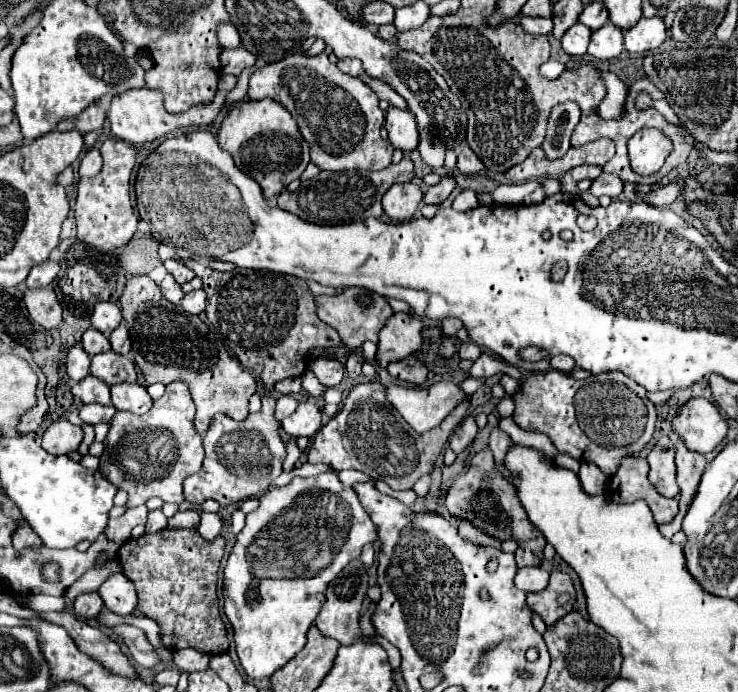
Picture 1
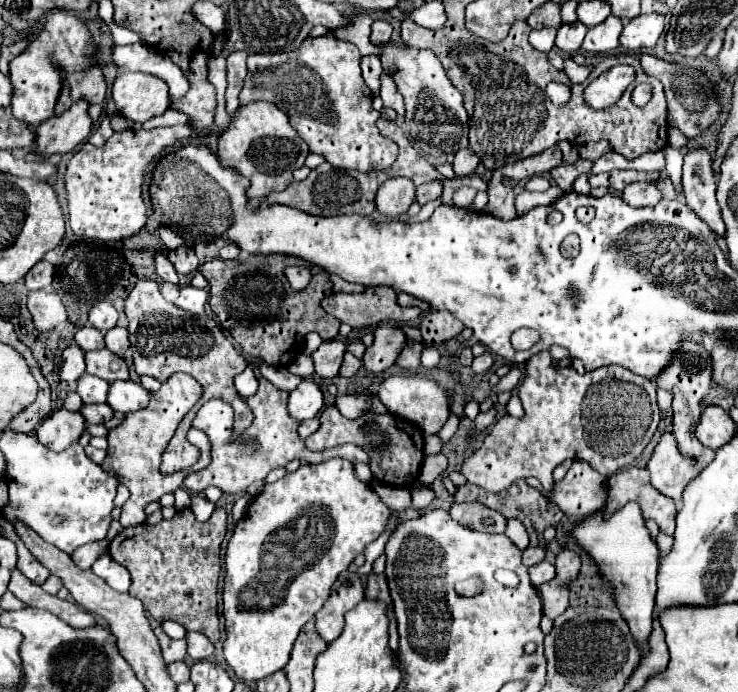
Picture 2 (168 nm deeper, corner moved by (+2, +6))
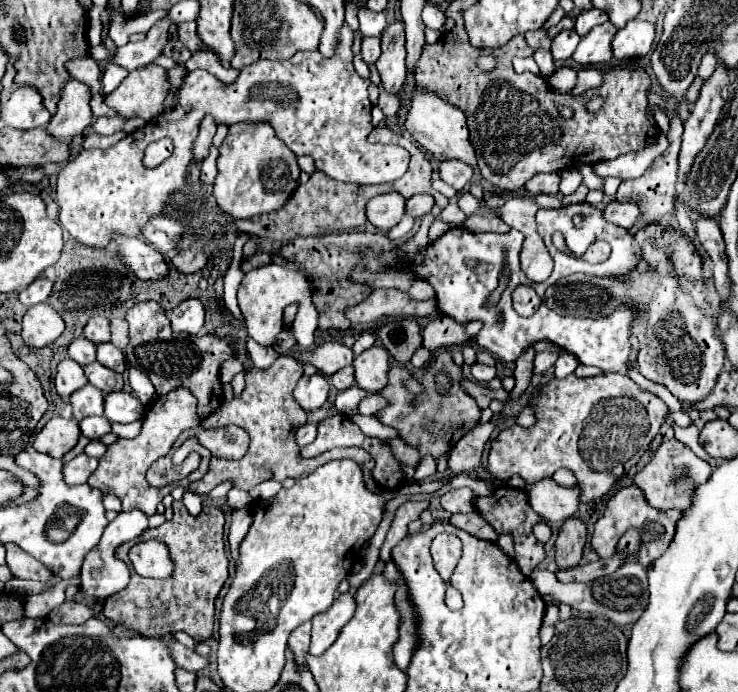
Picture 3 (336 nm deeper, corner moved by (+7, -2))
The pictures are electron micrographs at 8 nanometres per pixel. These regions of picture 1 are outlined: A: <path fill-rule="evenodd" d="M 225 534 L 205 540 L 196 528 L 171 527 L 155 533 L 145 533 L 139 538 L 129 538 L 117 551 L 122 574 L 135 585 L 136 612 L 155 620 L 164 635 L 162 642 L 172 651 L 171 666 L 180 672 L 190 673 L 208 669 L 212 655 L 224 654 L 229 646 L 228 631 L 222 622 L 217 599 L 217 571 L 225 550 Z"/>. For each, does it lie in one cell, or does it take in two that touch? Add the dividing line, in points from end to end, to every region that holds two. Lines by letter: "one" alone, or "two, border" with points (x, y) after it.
A: two, border (172, 651), (192, 646), (212, 654)

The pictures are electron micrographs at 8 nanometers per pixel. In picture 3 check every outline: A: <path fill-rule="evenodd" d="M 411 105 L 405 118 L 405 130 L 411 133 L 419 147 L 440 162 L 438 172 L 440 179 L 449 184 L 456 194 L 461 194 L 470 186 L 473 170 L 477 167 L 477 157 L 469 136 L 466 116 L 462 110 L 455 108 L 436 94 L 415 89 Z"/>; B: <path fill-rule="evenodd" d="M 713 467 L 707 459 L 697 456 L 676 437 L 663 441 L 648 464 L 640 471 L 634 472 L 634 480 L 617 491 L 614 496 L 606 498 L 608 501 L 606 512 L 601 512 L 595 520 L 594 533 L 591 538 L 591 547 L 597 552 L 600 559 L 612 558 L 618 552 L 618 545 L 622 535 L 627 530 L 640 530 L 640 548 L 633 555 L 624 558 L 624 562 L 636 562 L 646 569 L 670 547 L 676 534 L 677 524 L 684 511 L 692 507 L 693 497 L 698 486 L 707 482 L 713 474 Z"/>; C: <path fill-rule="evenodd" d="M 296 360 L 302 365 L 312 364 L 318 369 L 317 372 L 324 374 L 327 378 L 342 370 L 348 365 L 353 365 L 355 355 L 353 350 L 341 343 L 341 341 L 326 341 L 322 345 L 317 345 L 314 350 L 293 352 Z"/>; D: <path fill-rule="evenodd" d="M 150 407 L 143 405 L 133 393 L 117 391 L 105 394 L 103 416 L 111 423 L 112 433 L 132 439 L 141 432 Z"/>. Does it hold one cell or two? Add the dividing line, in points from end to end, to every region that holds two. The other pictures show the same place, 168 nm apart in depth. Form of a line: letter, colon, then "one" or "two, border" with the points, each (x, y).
A: two, border (440, 163), (444, 159), (458, 159), (468, 163), (473, 168)
B: two, border (630, 483), (639, 489), (643, 497), (655, 509), (674, 508), (682, 513)
C: one
D: two, border (145, 405), (142, 414), (138, 418), (127, 423), (114, 422), (111, 425)

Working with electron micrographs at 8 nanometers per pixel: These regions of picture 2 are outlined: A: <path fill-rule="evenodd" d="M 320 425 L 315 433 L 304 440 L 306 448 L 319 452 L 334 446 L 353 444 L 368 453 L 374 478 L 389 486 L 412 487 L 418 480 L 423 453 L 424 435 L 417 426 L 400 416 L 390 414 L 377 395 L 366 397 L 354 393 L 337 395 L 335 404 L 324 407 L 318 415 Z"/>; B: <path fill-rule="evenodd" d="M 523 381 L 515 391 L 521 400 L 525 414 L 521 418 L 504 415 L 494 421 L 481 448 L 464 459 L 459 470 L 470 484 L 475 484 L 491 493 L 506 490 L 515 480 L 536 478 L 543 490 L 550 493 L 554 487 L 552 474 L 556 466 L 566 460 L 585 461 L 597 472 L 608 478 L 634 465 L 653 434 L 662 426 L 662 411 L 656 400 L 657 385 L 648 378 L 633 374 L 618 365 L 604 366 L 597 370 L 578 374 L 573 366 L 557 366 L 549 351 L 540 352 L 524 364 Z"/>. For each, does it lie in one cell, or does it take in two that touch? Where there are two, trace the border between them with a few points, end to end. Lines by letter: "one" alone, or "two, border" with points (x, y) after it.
A: two, border (334, 405), (343, 416), (349, 418), (357, 417), (368, 408), (375, 412), (387, 411)
B: one

